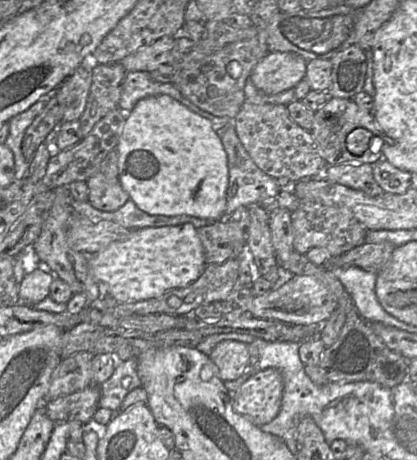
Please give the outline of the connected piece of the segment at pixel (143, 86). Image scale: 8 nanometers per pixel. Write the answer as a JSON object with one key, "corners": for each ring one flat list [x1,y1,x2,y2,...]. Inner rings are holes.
{"corners":[[130,71,127,72,123,83,118,108,125,112,127,116,134,108,135,104,148,96,168,95,194,113,208,119,215,132,221,130,227,124,233,124,233,119,229,117,216,117,206,111,201,110,191,101,185,98,176,86,172,83,160,83,152,80,150,72]]}

